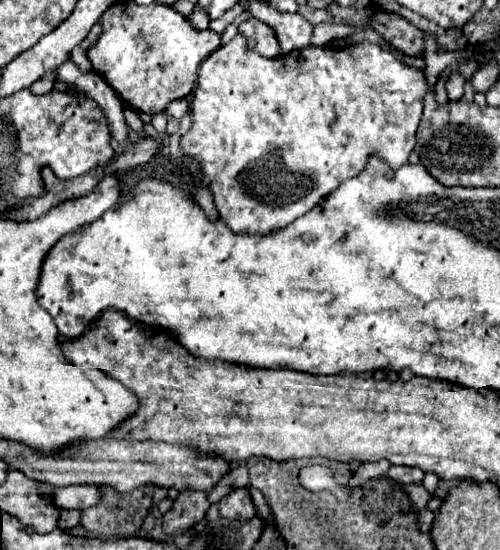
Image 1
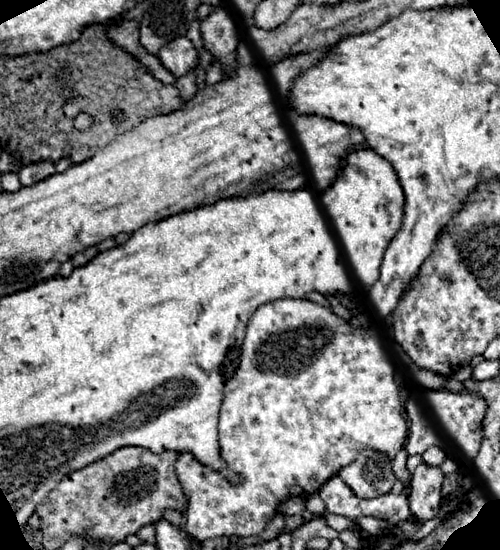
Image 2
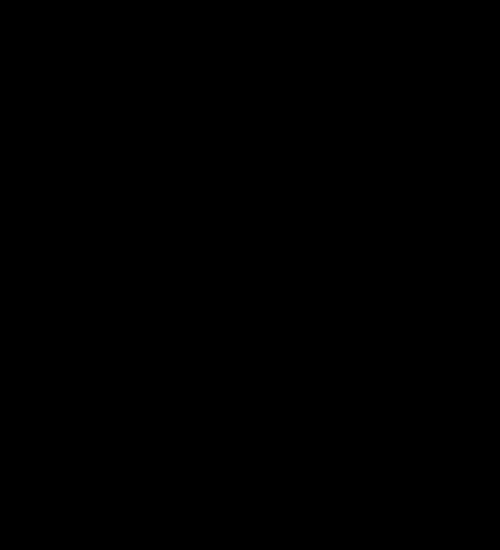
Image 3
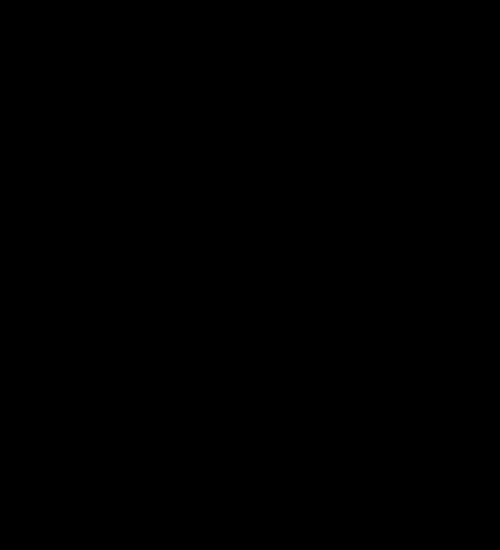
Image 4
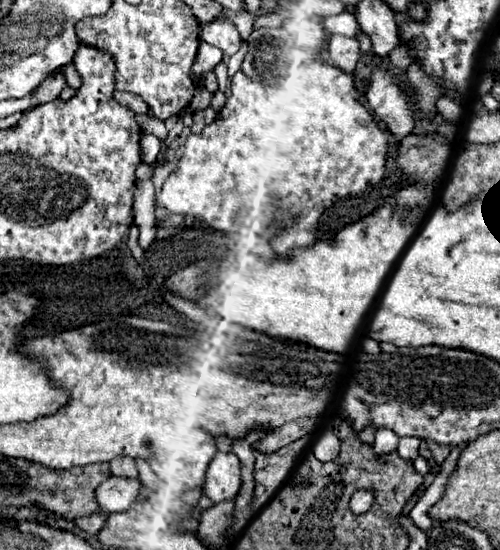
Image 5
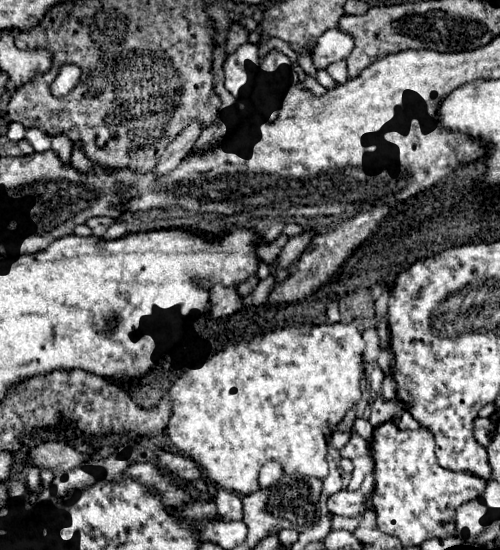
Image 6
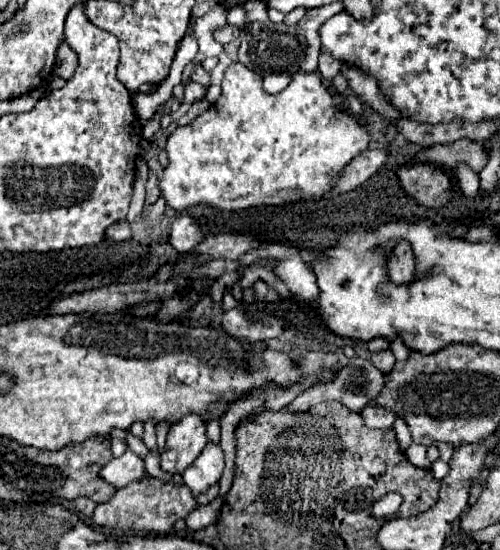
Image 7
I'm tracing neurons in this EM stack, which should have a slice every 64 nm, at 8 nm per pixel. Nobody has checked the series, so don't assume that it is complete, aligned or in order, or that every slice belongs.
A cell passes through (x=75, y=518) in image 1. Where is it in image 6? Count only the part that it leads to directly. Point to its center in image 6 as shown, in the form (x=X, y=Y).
(x=353, y=6)

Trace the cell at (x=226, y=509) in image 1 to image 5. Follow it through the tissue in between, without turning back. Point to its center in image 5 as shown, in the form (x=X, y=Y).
(x=223, y=483)

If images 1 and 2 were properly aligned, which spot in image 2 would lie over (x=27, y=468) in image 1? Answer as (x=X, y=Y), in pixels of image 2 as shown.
(x=342, y=1)

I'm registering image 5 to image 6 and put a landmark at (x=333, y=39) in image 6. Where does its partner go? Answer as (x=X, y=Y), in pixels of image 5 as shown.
(x=122, y=496)

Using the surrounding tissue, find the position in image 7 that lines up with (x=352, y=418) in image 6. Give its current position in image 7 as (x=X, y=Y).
(x=187, y=111)

